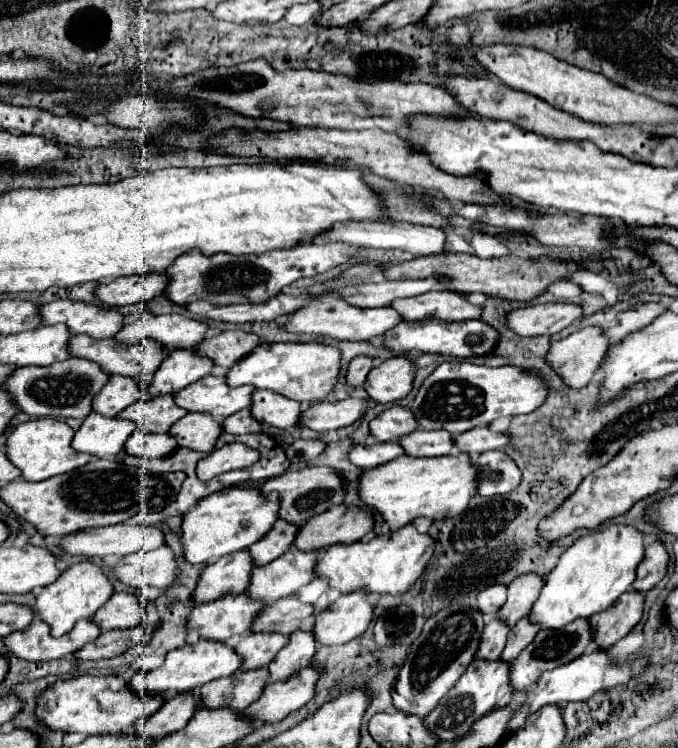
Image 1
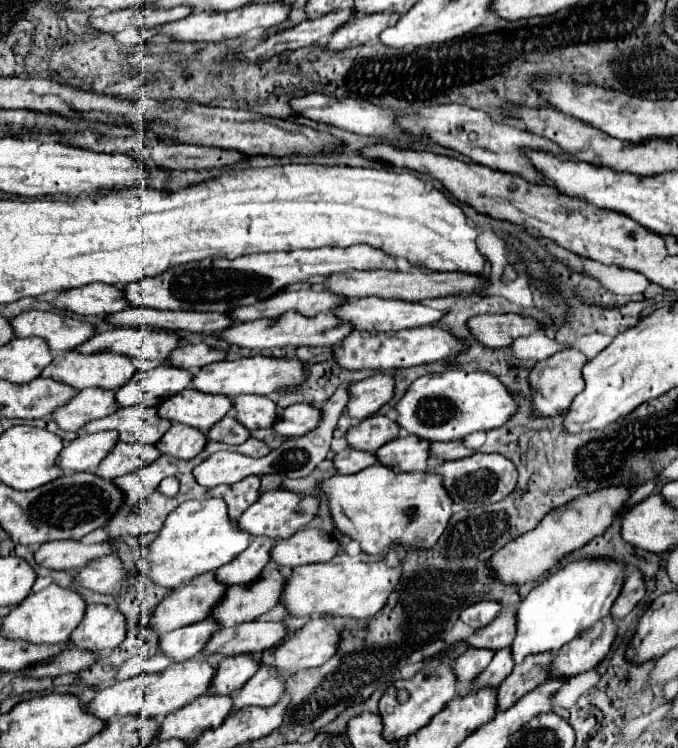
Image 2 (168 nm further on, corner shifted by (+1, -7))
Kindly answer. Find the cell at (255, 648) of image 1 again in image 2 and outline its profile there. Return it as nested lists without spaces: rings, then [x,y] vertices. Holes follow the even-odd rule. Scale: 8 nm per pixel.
[[[237,655],[227,657],[217,665],[215,677],[211,681],[211,689],[215,695],[231,695],[233,691],[241,689],[253,673],[257,673],[259,661],[253,655]]]

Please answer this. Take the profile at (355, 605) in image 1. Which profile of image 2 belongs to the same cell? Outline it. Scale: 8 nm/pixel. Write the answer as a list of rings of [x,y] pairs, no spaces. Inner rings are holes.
[[[317,617],[307,621],[299,631],[287,633],[283,641],[273,649],[265,649],[259,657],[259,663],[267,667],[277,667],[277,671],[285,675],[293,675],[299,673],[299,669],[311,669],[323,665],[329,657],[335,655],[337,643],[339,643],[339,633],[331,627],[331,617]]]

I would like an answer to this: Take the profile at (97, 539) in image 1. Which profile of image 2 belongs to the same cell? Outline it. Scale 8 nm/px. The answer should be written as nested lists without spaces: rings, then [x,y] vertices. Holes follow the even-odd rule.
[[[51,541],[39,545],[39,549],[35,551],[35,561],[55,571],[77,571],[91,559],[109,553],[113,553],[113,547],[109,543],[83,545],[79,541]]]

